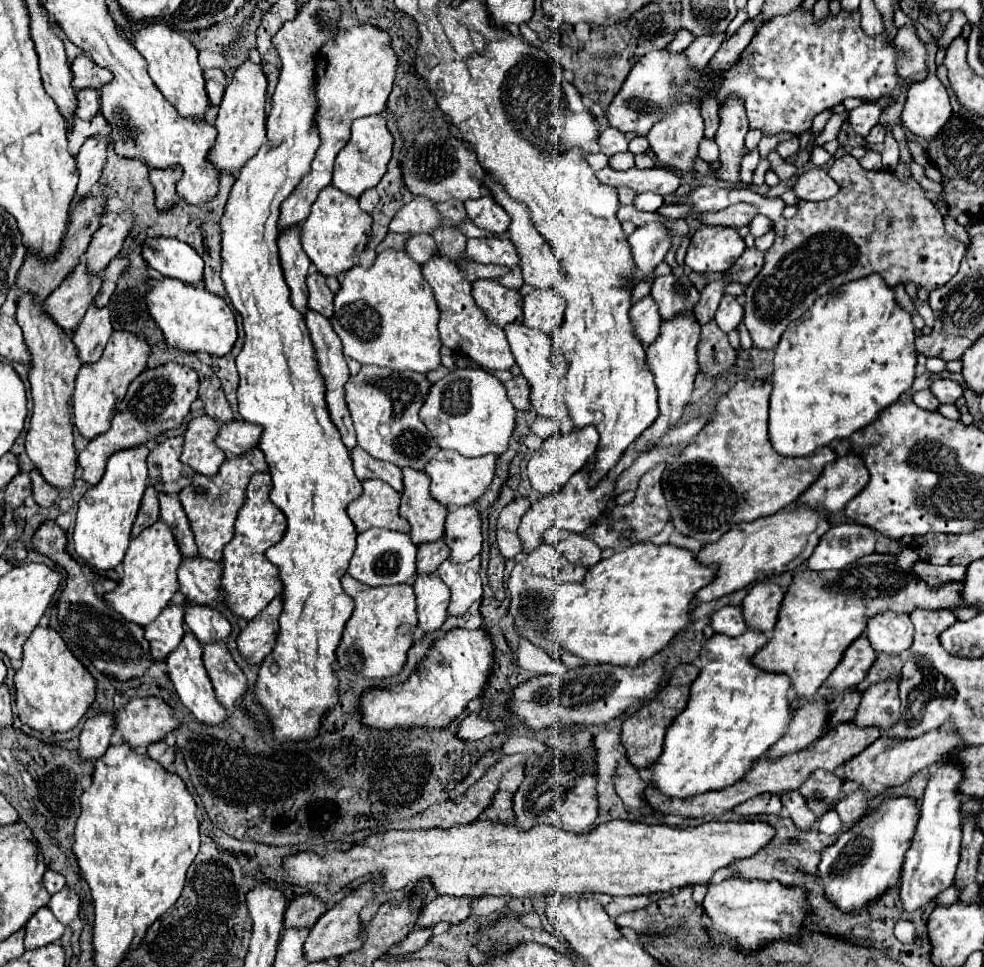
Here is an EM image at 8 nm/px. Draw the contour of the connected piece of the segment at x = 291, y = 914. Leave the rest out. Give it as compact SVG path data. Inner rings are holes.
M297 895L291 899L289 909L285 911L285 929L287 927L313 927L315 921L327 911L327 905L315 895Z

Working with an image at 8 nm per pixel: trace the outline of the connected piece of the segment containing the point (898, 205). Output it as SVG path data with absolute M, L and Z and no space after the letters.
M851 155L835 159L829 175L841 185L837 197L819 203L801 201L793 219L771 219L775 243L765 253L761 273L745 289L743 323L759 349L775 349L789 323L797 321L817 297L873 271L891 287L913 281L929 291L959 271L967 247L943 231L939 207L925 197L915 179L899 181L891 171L867 171Z

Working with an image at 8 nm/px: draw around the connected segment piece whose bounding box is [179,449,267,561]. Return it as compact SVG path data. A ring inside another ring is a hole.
M253 449L247 455L227 459L217 475L195 475L193 483L179 493L179 501L189 517L195 543L199 547L199 555L211 561L221 561L223 559L223 547L233 539L235 533L235 519L237 513L245 501L245 489L251 481L251 477L257 471L267 471L267 461L261 449Z

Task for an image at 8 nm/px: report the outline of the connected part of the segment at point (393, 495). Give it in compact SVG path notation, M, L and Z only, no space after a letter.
M369 479L363 481L363 489L363 495L347 507L347 513L359 533L371 527L383 527L401 533L411 531L411 525L399 517L401 495L393 487L389 487L385 481Z

